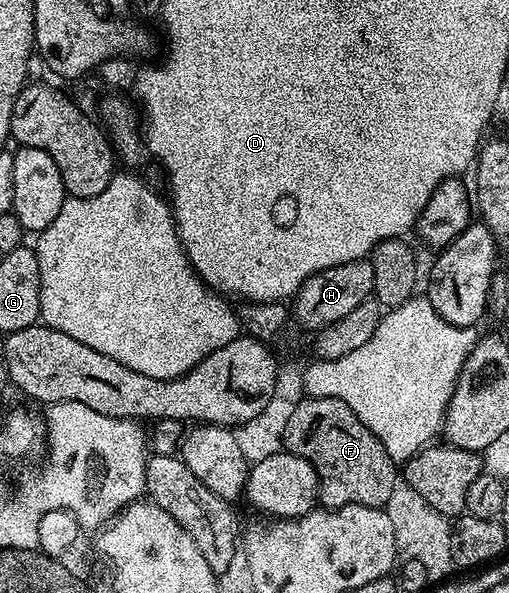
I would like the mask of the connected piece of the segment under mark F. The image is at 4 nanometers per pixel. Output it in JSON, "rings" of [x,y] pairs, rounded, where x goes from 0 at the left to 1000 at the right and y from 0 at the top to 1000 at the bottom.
{"rings":[[[662,669],[595,671],[582,681],[560,718],[554,754],[599,772],[623,793],[627,808],[625,848],[637,858],[676,857],[707,850],[727,857],[752,857],[764,833],[780,821],[778,777],[764,772],[756,752]]]}

